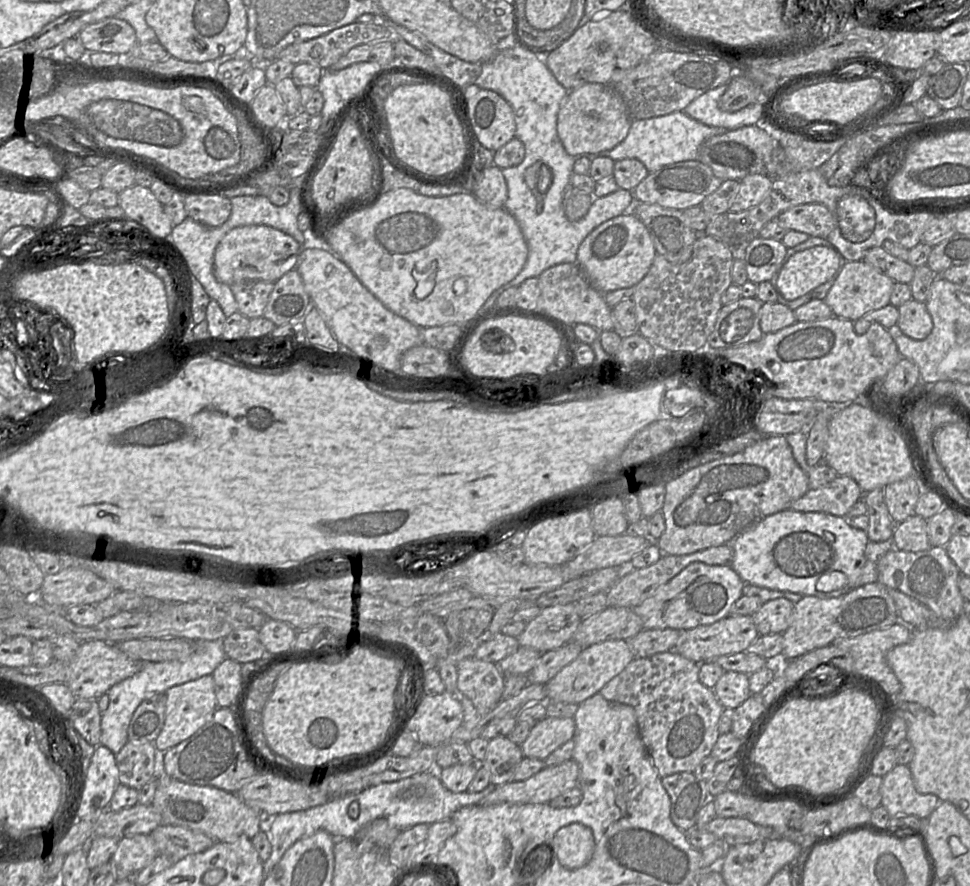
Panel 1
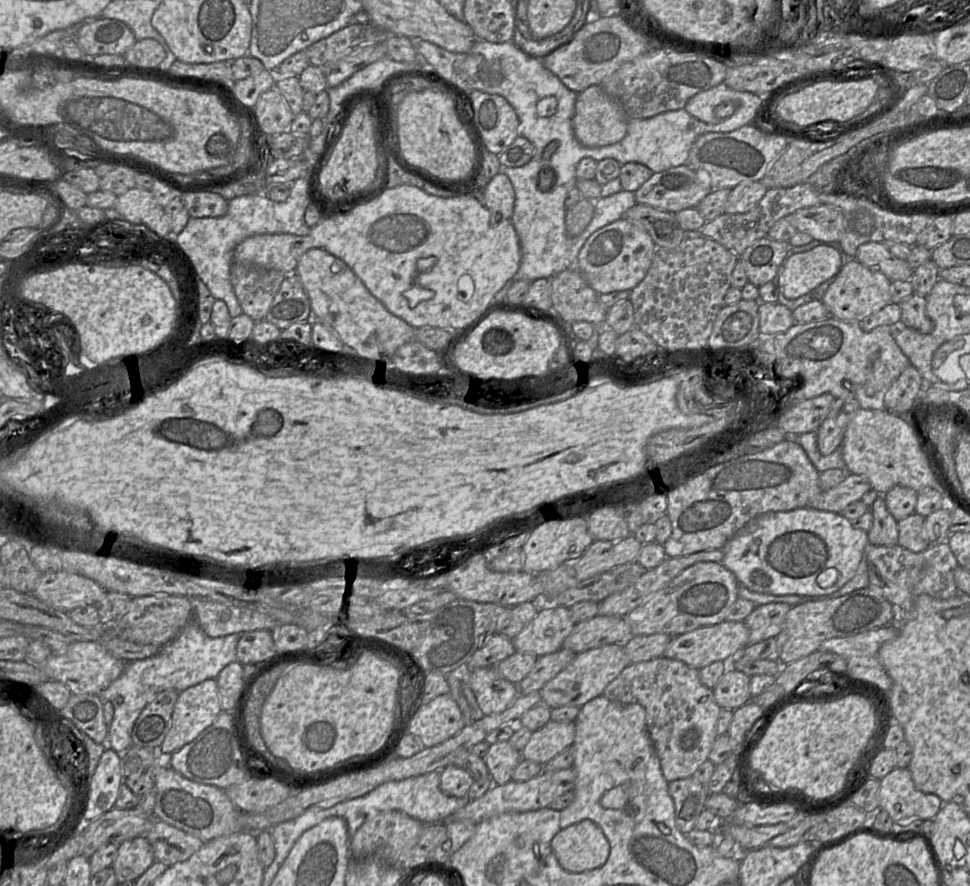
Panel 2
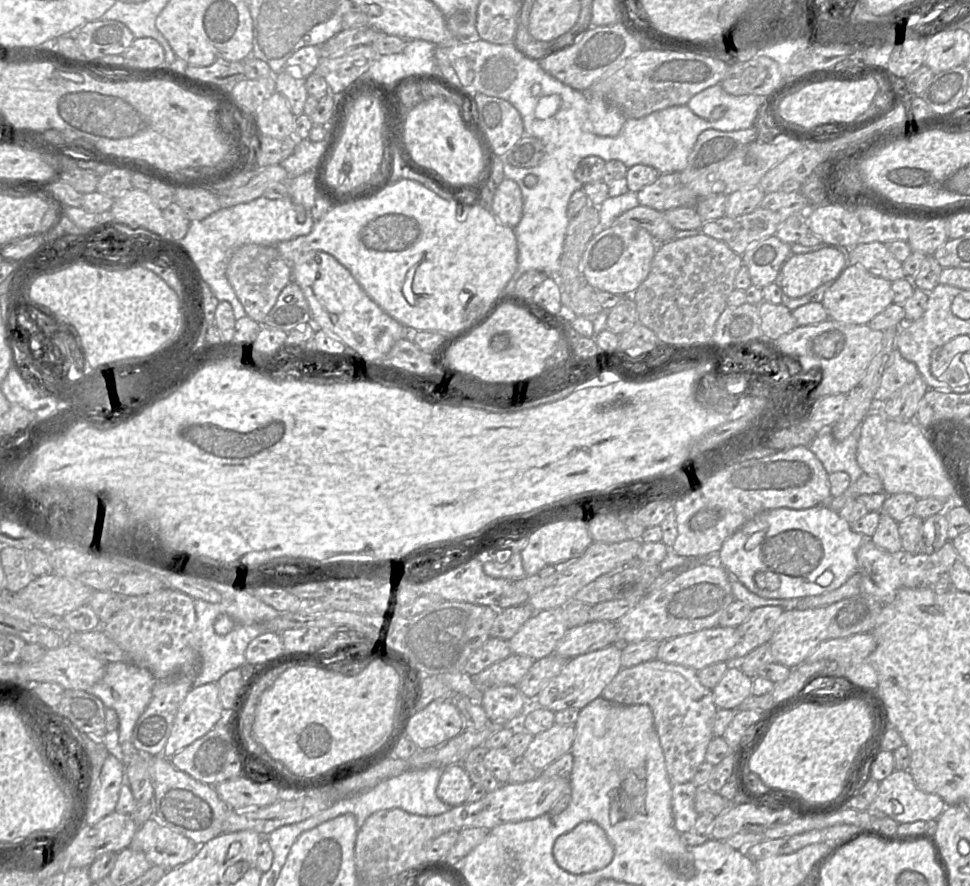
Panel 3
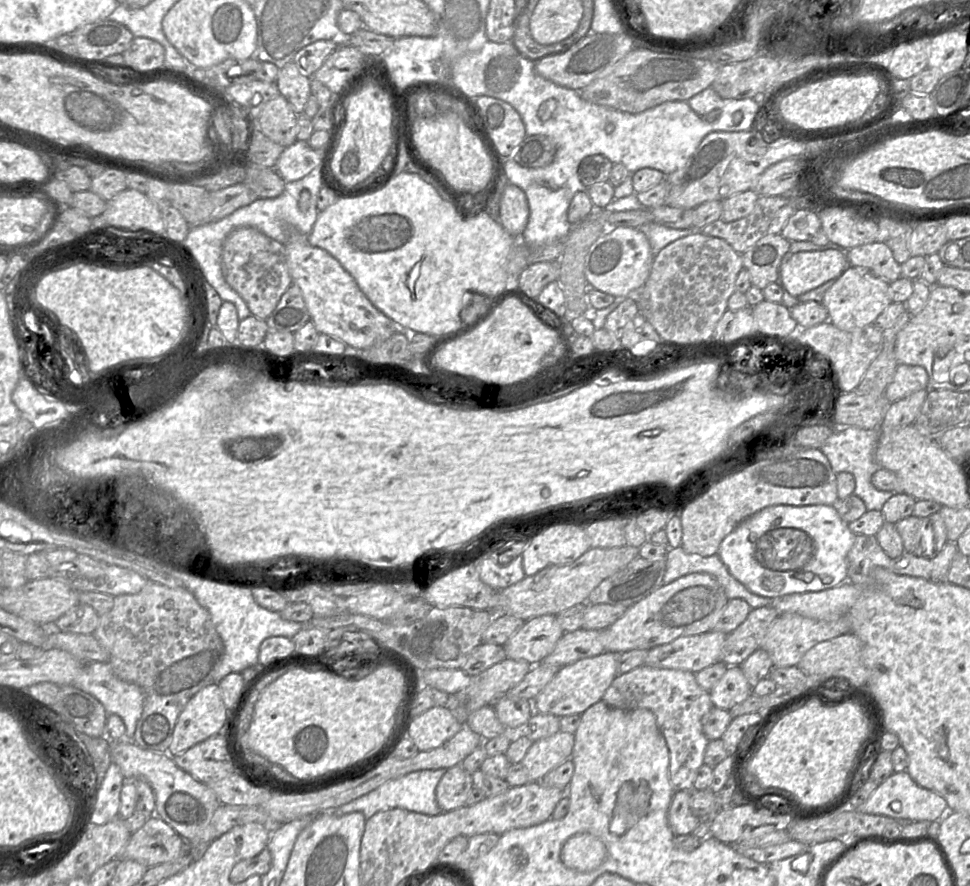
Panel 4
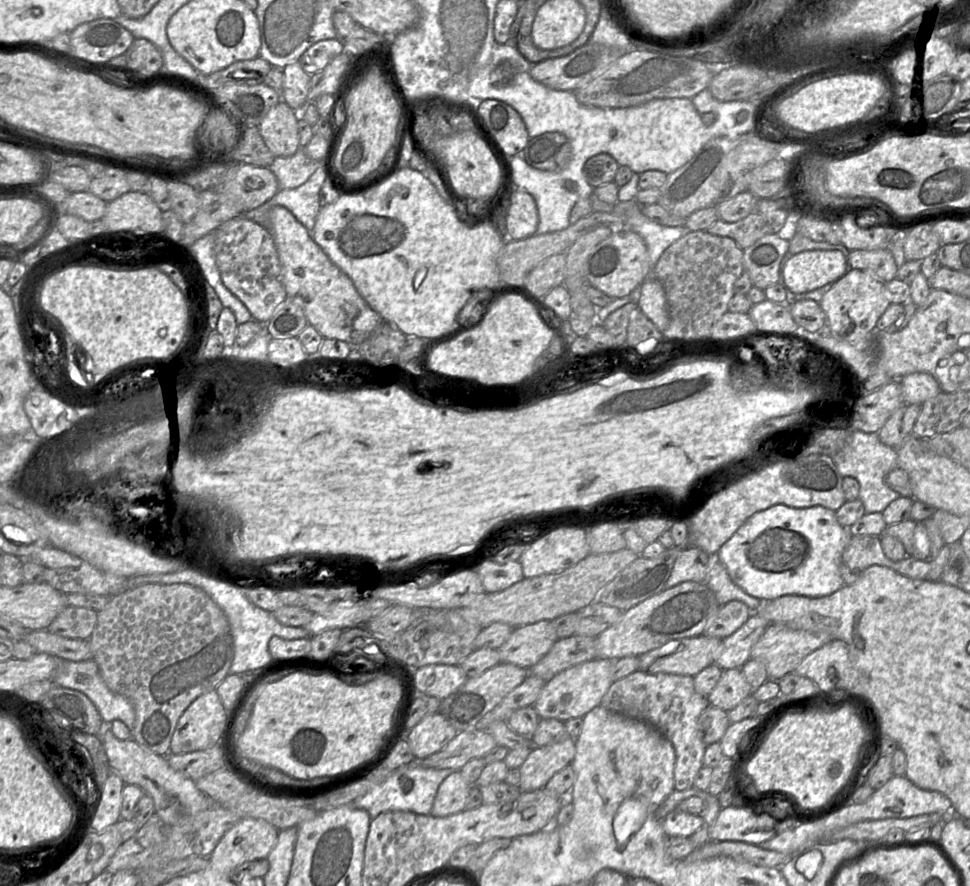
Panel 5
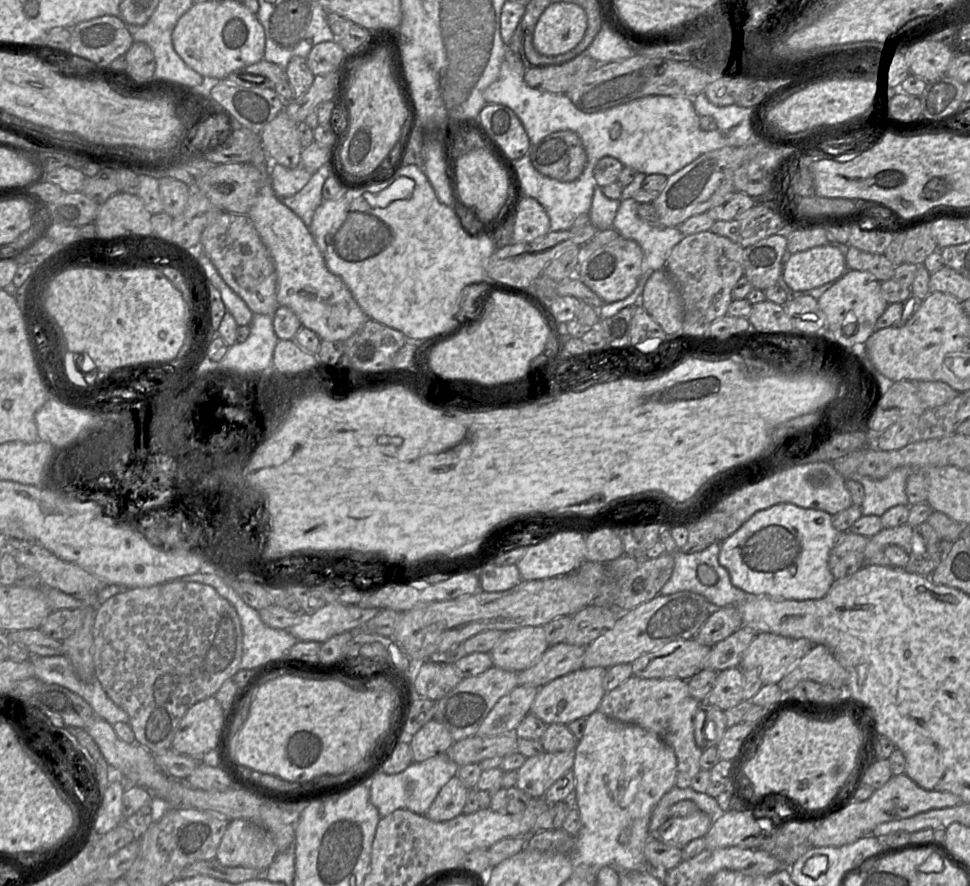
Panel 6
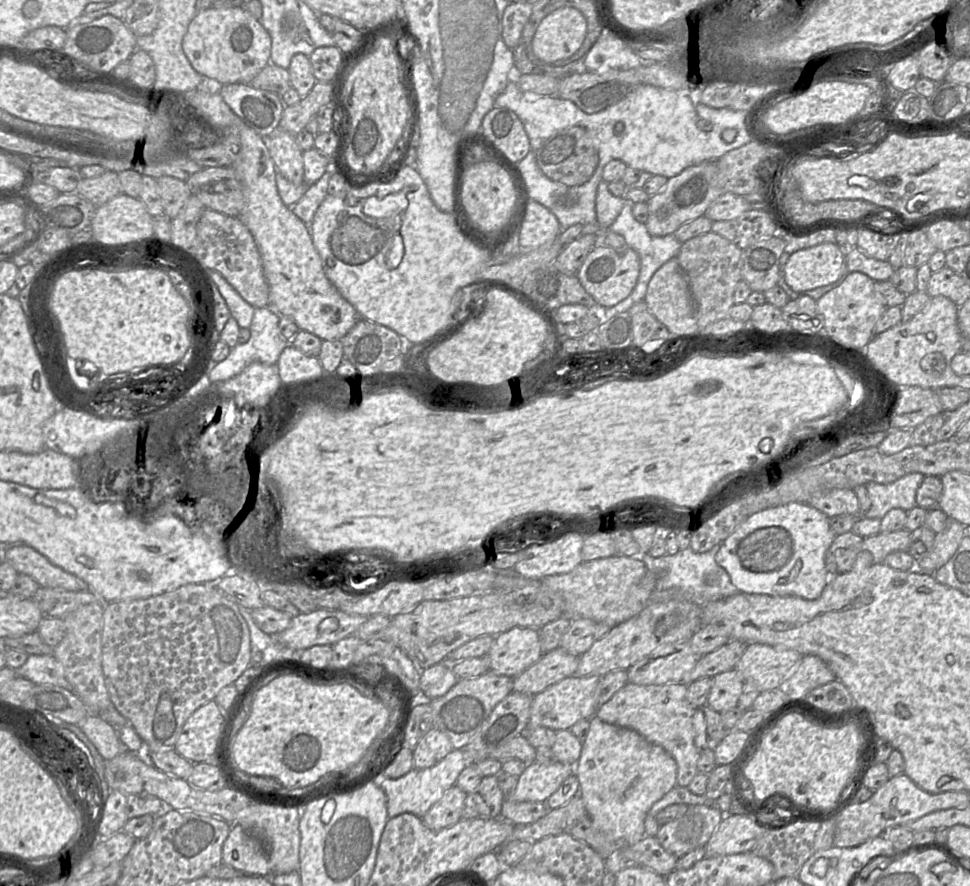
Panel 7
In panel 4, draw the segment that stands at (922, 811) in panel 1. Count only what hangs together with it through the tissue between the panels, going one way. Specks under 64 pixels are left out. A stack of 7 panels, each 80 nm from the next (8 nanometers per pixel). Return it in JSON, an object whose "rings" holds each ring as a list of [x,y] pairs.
{"rings":[[[905,770],[894,772],[878,785],[865,803],[855,810],[867,814],[887,816],[896,820],[934,821],[941,819],[949,811],[949,807],[941,795],[918,785]]]}

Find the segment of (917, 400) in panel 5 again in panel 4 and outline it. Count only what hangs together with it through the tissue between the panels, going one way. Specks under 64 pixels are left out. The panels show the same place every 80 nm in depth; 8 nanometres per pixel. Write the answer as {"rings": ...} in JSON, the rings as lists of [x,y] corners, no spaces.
{"rings":[[[899,364],[892,382],[885,389],[885,398],[893,403],[922,389],[929,389],[926,370],[921,366]]]}

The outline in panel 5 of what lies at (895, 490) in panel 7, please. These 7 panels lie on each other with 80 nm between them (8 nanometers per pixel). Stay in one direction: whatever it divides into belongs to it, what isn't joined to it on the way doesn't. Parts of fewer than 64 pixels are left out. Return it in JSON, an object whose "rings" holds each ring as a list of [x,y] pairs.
{"rings":[[[854,430],[848,436],[845,446],[833,457],[833,461],[843,478],[853,477],[859,482],[858,499],[863,503],[866,514],[882,513],[891,502],[901,496],[885,483],[887,474],[898,468],[896,449],[883,444],[877,433]]]}

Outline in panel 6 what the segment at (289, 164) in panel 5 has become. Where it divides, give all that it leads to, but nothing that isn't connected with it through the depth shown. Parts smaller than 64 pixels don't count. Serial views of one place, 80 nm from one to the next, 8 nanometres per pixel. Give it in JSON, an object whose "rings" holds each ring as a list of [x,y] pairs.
{"rings":[[[272,163],[270,177],[272,188],[278,198],[286,198],[298,193],[310,180],[313,173],[302,165],[290,169],[278,163]]]}

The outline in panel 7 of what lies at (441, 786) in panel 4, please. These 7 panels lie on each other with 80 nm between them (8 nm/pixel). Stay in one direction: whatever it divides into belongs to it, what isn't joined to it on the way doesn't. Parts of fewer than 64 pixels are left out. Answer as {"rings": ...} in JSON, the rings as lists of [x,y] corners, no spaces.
{"rings":[[[456,784],[450,787],[422,817],[425,826],[431,830],[439,831],[457,823],[462,818],[466,796],[467,793]]]}

